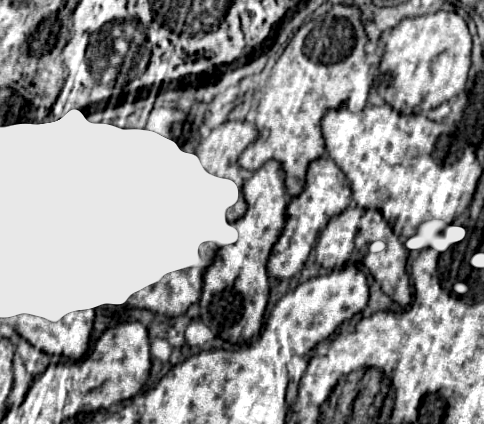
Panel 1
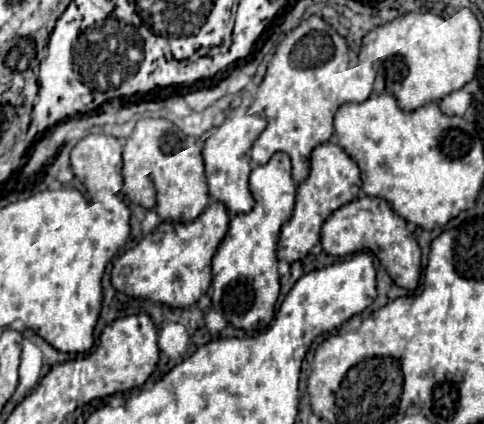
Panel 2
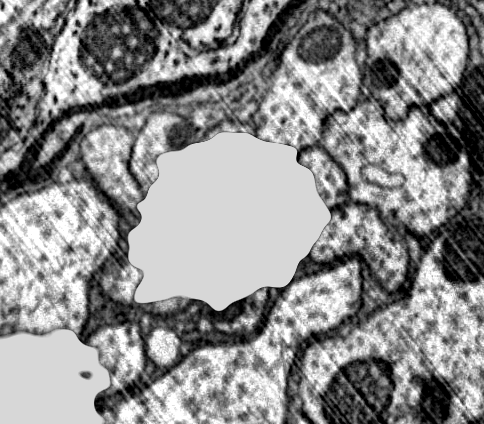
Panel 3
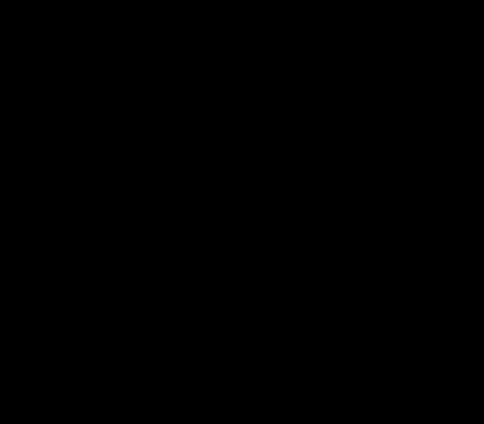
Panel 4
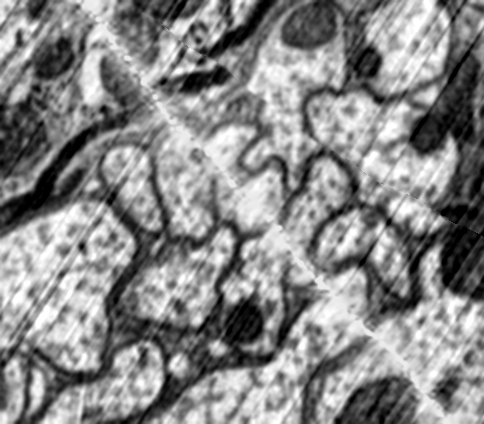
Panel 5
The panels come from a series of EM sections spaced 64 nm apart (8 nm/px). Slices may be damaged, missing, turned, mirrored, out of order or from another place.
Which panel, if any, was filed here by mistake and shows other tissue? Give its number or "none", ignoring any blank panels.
none

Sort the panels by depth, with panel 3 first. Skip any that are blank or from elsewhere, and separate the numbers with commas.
3, 2, 5, 1

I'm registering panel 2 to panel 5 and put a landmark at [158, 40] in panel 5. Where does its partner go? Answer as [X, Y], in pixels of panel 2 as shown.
[144, 48]

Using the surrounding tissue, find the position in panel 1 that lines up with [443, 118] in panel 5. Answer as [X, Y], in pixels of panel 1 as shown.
[461, 134]

